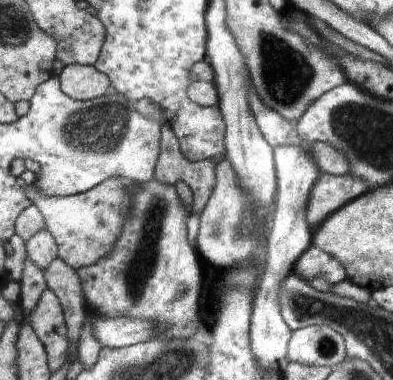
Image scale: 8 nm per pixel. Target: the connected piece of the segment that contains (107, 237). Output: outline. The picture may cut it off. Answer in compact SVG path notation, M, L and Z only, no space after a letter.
M120 178L107 179L85 193L68 197L48 197L29 185L26 185L26 191L28 199L32 199L44 217L46 230L52 234L58 247L59 258L75 269L94 265L116 247L120 231L124 231L124 217L132 207Z

